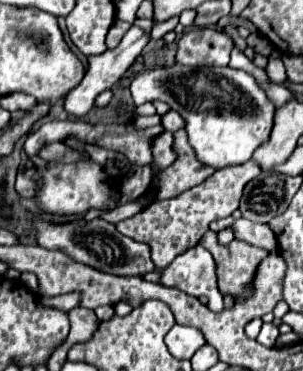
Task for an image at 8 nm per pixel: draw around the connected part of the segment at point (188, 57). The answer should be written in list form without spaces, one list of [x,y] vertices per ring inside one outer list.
[[[194,27],[180,37],[176,61],[186,67],[198,67],[198,65],[222,67],[228,65],[230,61],[232,45],[234,45],[232,39],[216,27],[204,27],[204,29]]]

